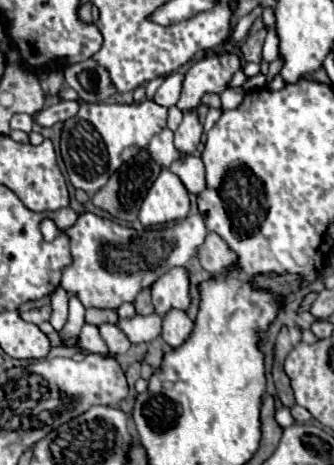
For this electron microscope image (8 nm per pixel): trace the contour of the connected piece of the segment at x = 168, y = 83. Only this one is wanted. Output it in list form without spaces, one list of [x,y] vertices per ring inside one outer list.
[[[174,72],[174,74],[168,74],[164,78],[164,84],[158,88],[156,96],[154,96],[154,102],[170,108],[178,102],[180,98],[180,90],[182,90],[182,80],[184,80],[184,74],[182,72]]]

